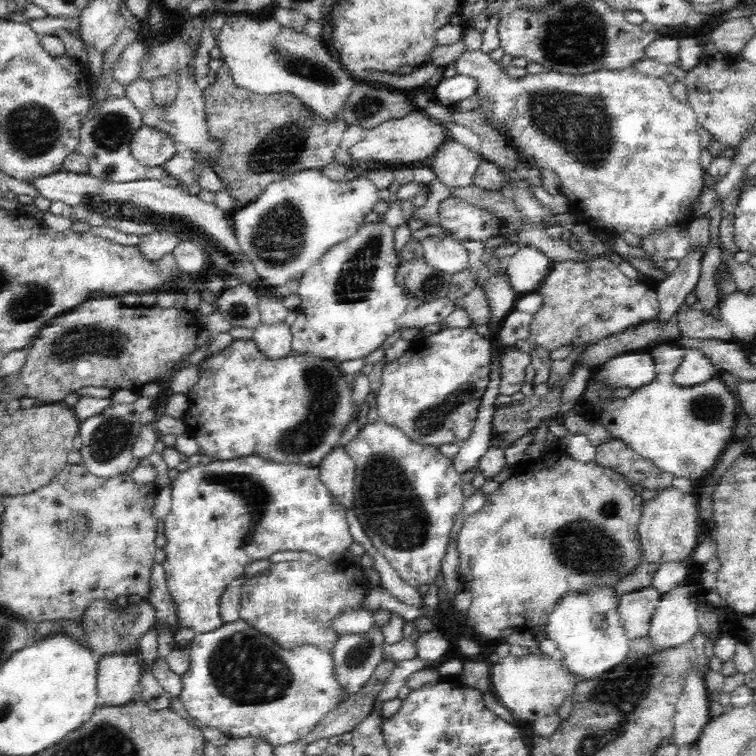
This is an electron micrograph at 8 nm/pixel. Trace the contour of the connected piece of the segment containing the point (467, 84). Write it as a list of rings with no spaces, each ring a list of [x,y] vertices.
[[[457,74],[442,80],[434,88],[435,100],[442,106],[455,106],[477,92],[478,83],[471,76]]]

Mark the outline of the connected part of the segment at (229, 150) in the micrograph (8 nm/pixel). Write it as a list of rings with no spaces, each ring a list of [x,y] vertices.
[[[227,62],[217,70],[216,80],[205,84],[203,88],[206,125],[208,125],[210,141],[222,141],[220,150],[210,156],[209,165],[215,174],[225,183],[225,189],[235,199],[238,209],[253,202],[261,191],[272,182],[286,179],[298,171],[322,169],[334,162],[336,150],[341,144],[347,130],[347,122],[341,116],[334,120],[317,120],[309,114],[305,104],[296,95],[287,91],[278,94],[256,94],[247,87],[236,85]]]

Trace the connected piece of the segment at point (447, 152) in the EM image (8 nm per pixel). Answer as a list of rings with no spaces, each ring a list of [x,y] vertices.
[[[448,139],[432,156],[430,168],[442,185],[465,188],[473,185],[482,162],[482,154],[471,152],[462,144]]]

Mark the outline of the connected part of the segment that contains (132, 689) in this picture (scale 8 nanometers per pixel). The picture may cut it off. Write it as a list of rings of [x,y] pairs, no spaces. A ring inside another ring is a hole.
[[[108,654],[98,662],[98,698],[100,705],[120,706],[132,701],[143,676],[139,656]]]

